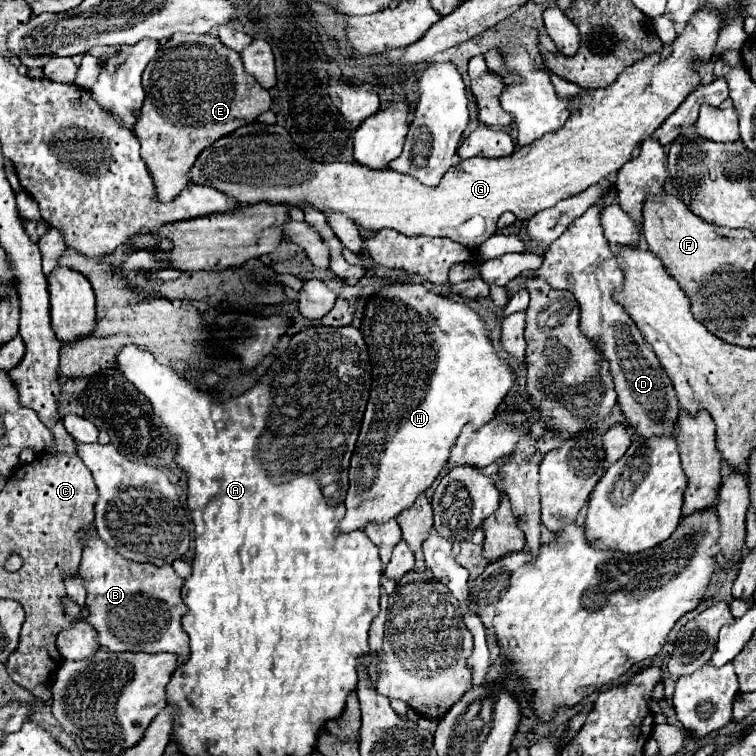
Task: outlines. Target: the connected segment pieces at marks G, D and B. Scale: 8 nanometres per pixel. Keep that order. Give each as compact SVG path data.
M698 11L686 23L682 31L678 31L674 43L664 45L660 55L648 55L648 59L640 59L636 67L628 67L624 75L612 83L612 87L582 91L578 109L568 117L560 131L552 131L530 143L528 147L516 149L508 157L500 159L486 159L486 157L472 157L466 159L446 171L440 185L430 189L416 179L396 173L396 171L372 171L360 163L316 163L308 159L292 141L290 133L280 125L264 125L264 123L250 123L246 127L236 129L234 133L218 139L206 151L202 151L190 171L192 183L208 183L214 189L236 197L240 203L258 203L258 201L272 201L272 203L286 203L292 207L306 207L314 205L326 217L332 213L348 215L356 225L378 231L378 229L396 229L404 235L430 235L430 237L448 237L464 247L478 247L488 237L496 233L496 221L502 213L510 211L520 221L530 219L536 211L544 211L558 201L572 197L590 185L596 185L600 179L614 175L624 163L634 159L640 153L640 143L652 135L668 115L672 115L678 105L700 85L700 75L688 67L694 59L706 63L712 57L716 47L716 35L720 33L720 15L714 11Z
M598 203L590 207L582 217L578 217L550 245L542 267L534 271L532 277L546 279L554 289L566 289L574 293L580 305L580 329L600 347L604 359L610 359L618 405L626 417L626 423L646 439L656 435L672 435L676 415L680 415L680 403L672 381L668 379L664 367L660 367L660 361L656 359L652 347L648 347L640 329L636 327L636 323L632 323L632 317L614 299L614 293L624 285L624 273L600 225L602 207L604 205Z
M94 527L82 529L80 537L84 539L84 551L80 561L80 575L84 575L86 585L86 607L88 607L88 623L98 633L98 643L104 649L110 651L140 651L140 653L174 653L178 657L178 663L184 663L188 659L188 635L184 633L180 619L188 613L188 607L184 607L184 601L180 597L180 589L184 585L184 579L178 577L172 569L172 565L156 567L152 563L134 563L122 559L112 547L102 543Z

